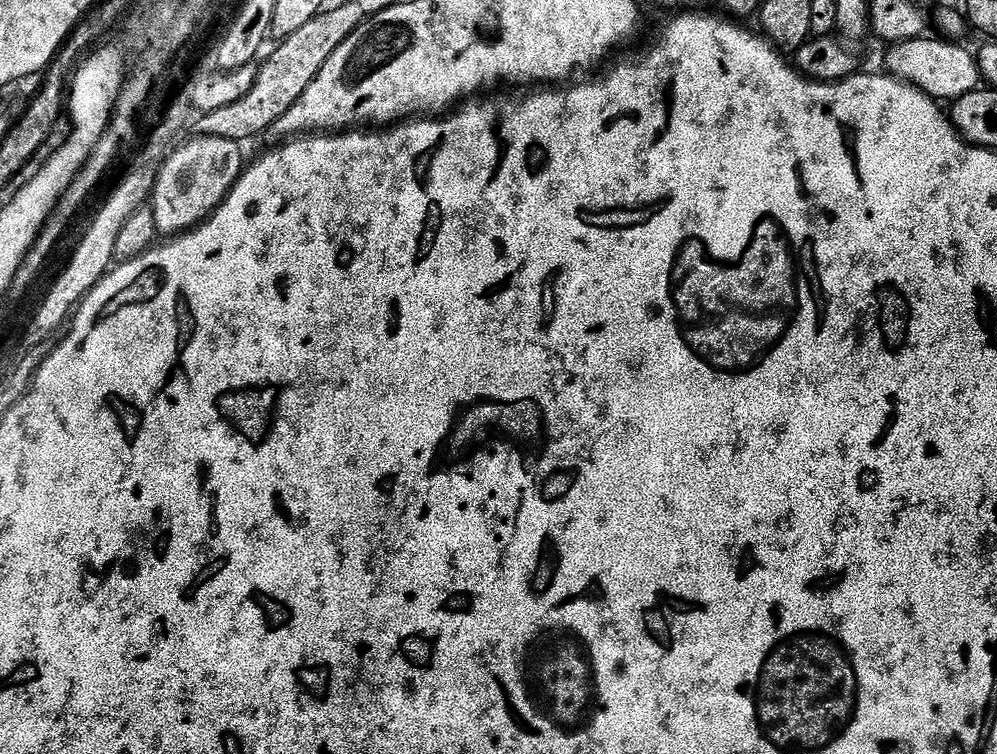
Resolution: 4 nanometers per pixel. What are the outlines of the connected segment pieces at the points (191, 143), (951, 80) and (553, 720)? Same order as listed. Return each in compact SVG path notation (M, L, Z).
M190 136L157 169L150 207L159 235L173 236L203 224L228 196L246 167L241 145L230 138Z
M948 38L928 39L907 40L891 45L887 49L887 71L899 80L913 84L937 102L957 100L959 96L970 94L975 88L981 87L980 63L976 61L973 49L963 48L960 42L953 42Z
M544 628L544 632L536 632L536 636L528 640L528 648L524 648L520 676L524 676L524 696L528 696L528 704L532 704L536 716L544 716L556 732L564 732L564 736L580 736L580 732L588 732L588 728L596 724L596 716L600 716L600 680L596 680L596 660L592 660L588 640L584 640L576 628Z

